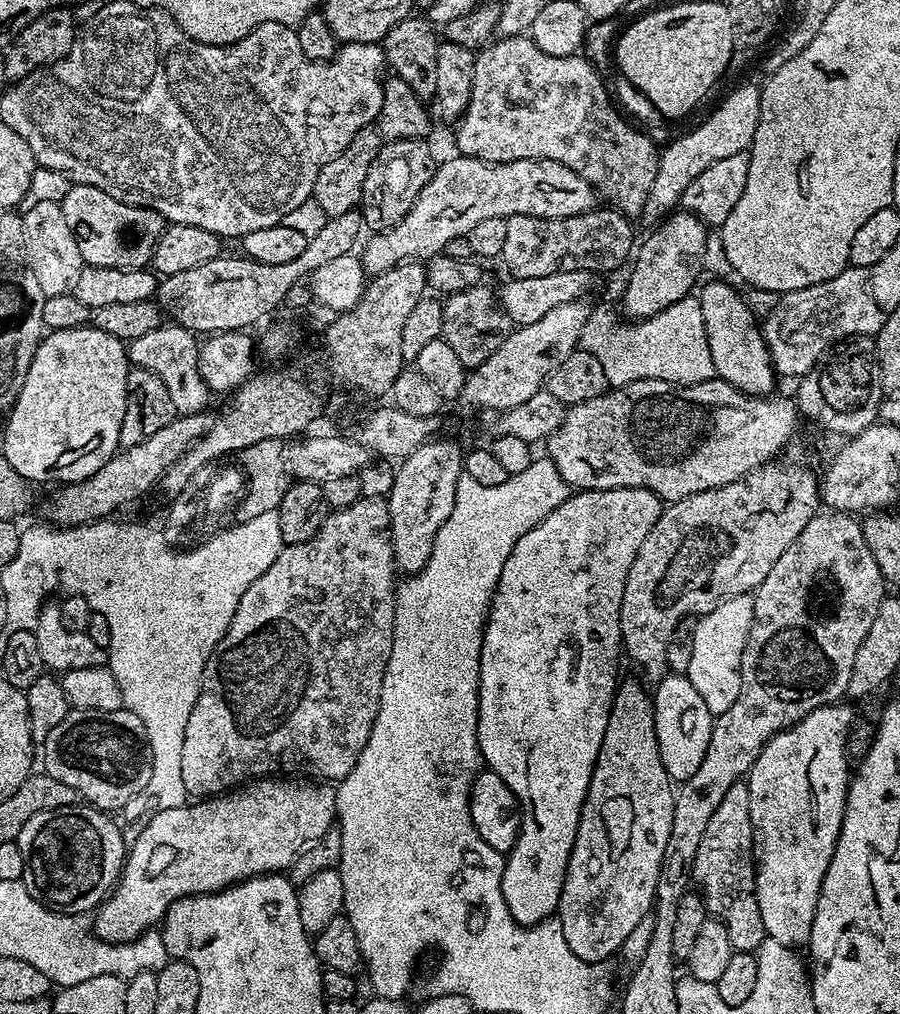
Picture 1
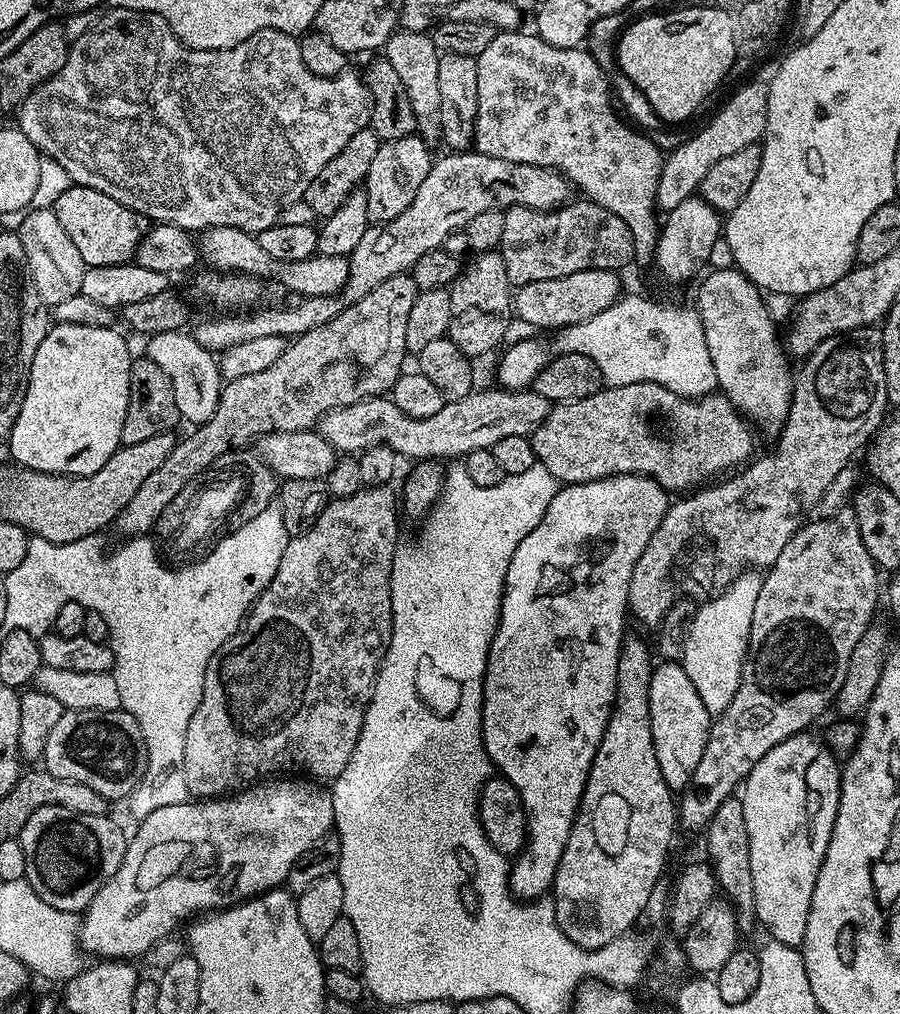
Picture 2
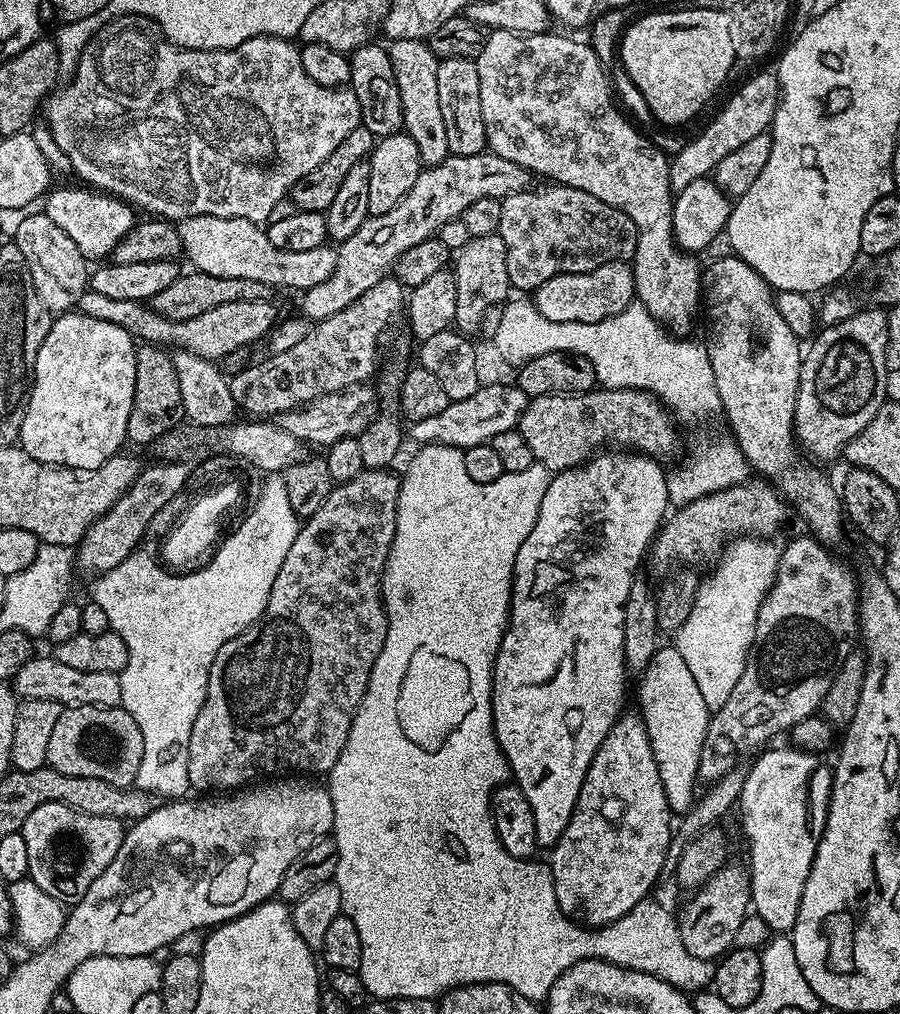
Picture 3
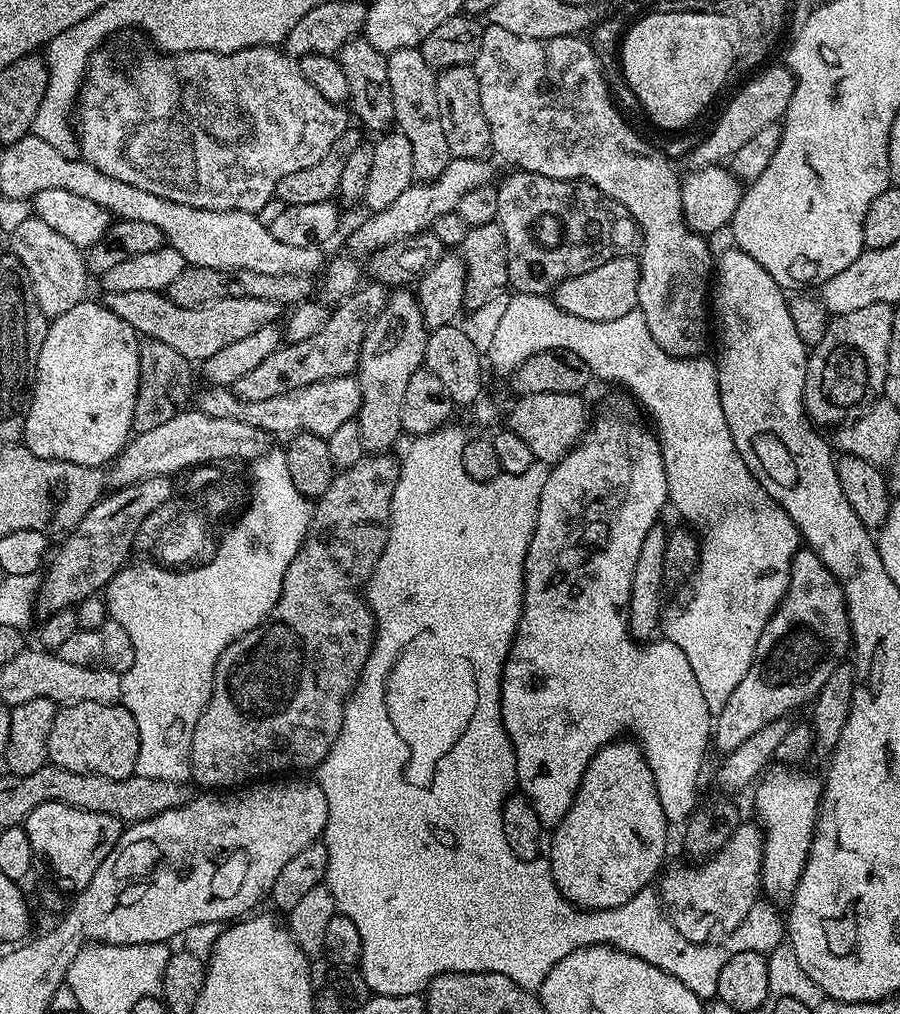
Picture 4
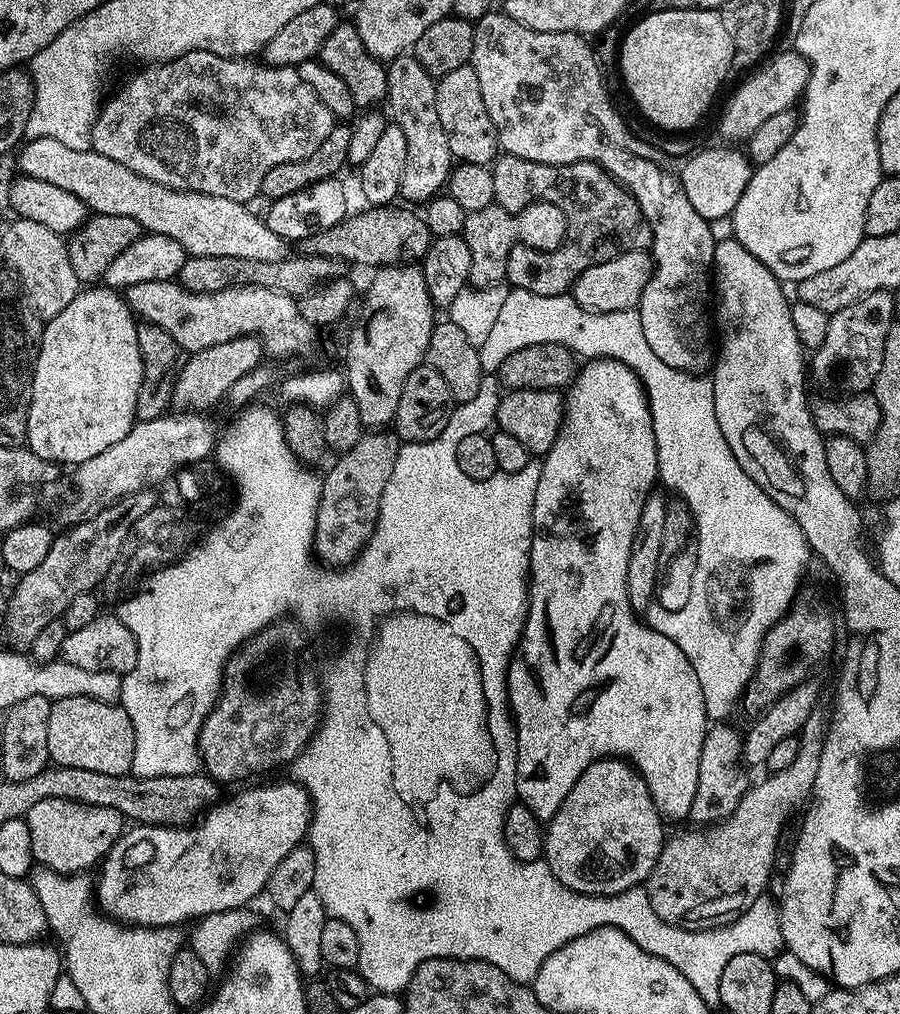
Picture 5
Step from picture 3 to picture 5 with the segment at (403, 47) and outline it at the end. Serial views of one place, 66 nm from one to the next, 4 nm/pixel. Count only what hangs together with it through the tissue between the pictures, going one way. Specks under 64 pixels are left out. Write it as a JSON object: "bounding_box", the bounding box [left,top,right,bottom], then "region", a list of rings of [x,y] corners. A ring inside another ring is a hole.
{"bounding_box":[387,54,454,202],"region":[[[412,54],[397,56],[387,65],[387,69],[387,111],[391,123],[396,124],[406,137],[406,170],[402,170],[399,199],[427,202],[447,185],[448,175],[454,167],[454,157],[446,142],[446,130],[442,130],[442,121],[438,119],[437,81],[426,74]]]}

